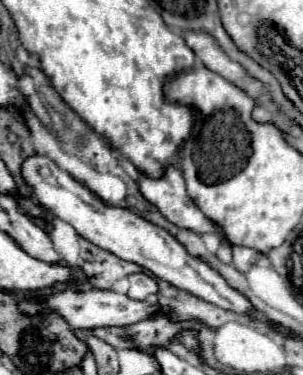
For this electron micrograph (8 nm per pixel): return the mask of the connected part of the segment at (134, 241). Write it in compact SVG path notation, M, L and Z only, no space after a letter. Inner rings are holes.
M37 154L37 156L27 158L23 162L23 178L33 188L35 200L43 208L47 208L57 218L71 224L79 236L87 238L95 246L109 250L111 254L115 254L123 260L135 262L135 264L143 266L145 270L149 270L151 274L167 280L169 284L173 284L181 290L187 290L187 292L191 292L211 304L217 304L225 310L241 312L241 314L253 312L249 300L241 292L231 288L225 282L225 278L219 272L215 272L213 268L209 268L203 260L189 256L185 252L185 248L169 232L165 232L163 228L151 224L149 220L133 214L127 208L103 204L91 190L87 190L81 182L77 182L69 172L61 170L49 156Z

